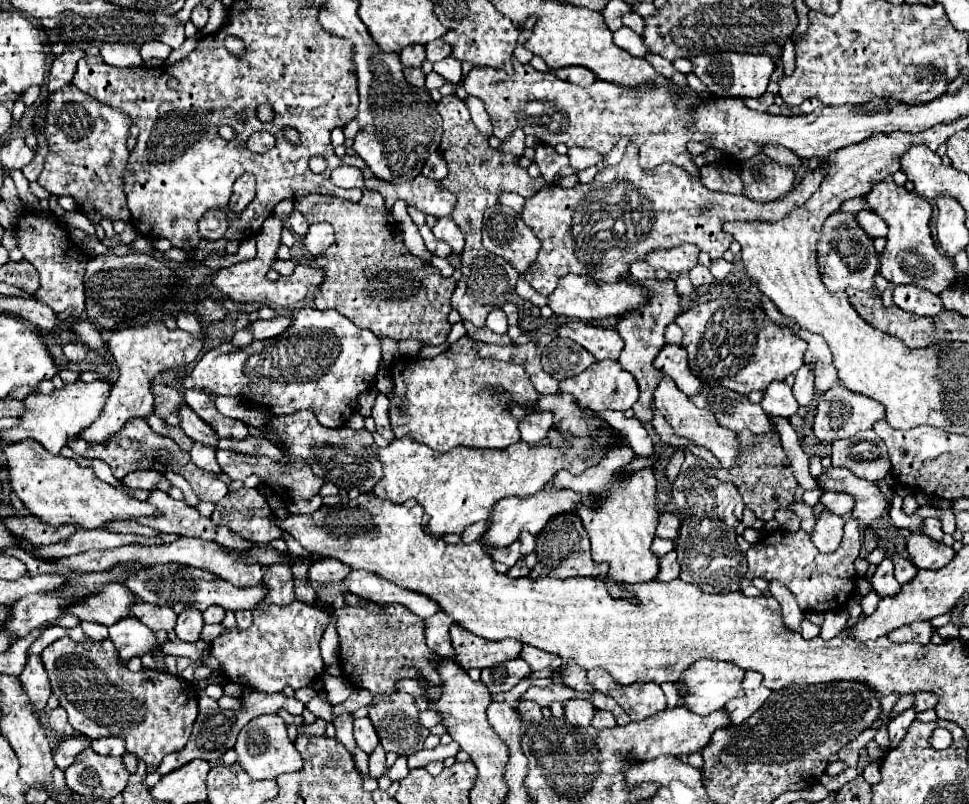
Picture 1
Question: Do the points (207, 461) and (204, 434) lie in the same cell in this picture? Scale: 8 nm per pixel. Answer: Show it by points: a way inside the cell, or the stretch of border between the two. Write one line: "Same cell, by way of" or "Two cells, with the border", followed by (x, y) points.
Two cells, with the border (195, 442), (210, 445), (216, 448)

